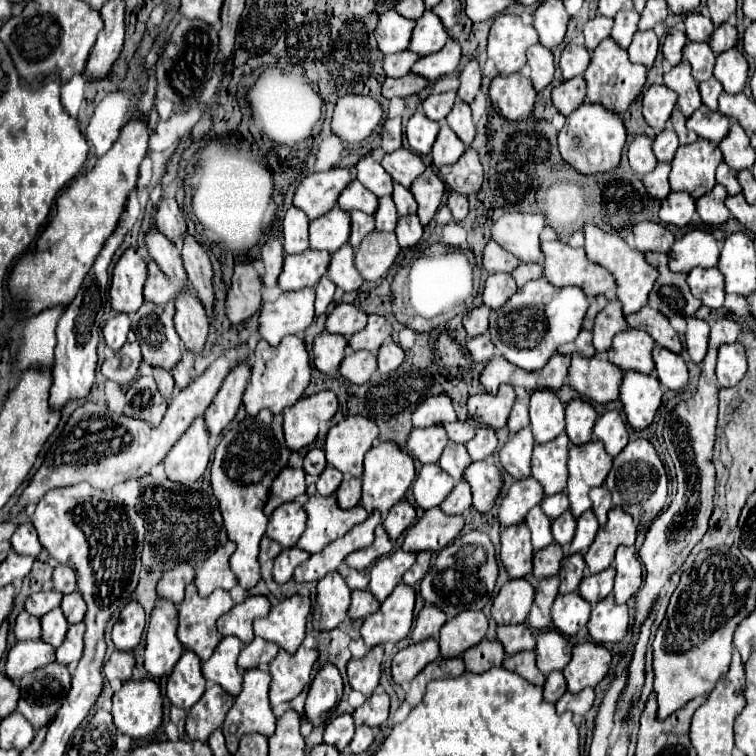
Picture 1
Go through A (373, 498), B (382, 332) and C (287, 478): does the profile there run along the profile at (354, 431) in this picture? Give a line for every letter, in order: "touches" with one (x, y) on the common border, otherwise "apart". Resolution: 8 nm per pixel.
A: touches (364, 456)
B: apart
C: apart

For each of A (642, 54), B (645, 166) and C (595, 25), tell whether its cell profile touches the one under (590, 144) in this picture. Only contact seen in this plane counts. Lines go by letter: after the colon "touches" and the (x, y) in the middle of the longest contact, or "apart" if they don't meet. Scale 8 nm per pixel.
A: apart
B: touches (624, 148)
C: apart

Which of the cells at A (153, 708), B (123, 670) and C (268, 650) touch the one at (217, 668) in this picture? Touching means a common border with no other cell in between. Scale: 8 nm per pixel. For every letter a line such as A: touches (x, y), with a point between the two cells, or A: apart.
A: apart
B: apart
C: touches (237, 660)

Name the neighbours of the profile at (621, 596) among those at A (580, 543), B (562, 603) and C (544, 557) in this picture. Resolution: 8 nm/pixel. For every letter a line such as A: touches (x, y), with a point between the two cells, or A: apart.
A: apart
B: apart
C: apart

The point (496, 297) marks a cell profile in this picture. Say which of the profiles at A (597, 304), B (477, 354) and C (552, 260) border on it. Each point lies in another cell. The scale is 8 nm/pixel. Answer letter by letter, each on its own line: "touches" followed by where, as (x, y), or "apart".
A: apart
B: apart
C: apart

